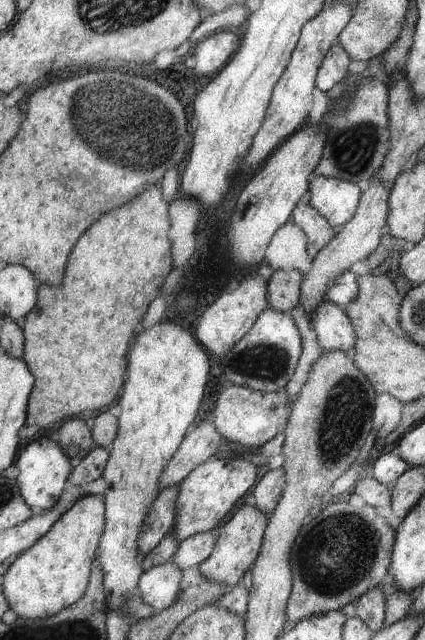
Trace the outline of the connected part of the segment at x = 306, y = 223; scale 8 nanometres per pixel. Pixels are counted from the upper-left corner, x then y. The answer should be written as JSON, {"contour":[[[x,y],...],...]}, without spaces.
{"contour":[[[302,199],[292,213],[293,223],[300,227],[307,238],[307,251],[311,259],[336,236],[338,229],[331,227],[329,221],[323,217],[314,207]]]}

